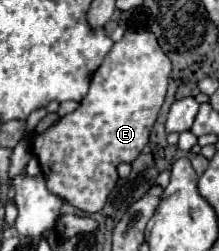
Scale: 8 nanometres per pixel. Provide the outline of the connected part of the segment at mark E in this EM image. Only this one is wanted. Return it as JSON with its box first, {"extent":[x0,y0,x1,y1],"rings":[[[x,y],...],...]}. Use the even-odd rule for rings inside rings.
{"extent":[30,30,172,212],"rings":[[[148,30],[126,32],[124,38],[112,46],[112,50],[98,66],[98,70],[92,74],[90,90],[80,102],[80,106],[72,114],[66,114],[58,124],[50,126],[44,134],[32,136],[30,146],[40,160],[40,168],[42,174],[46,176],[48,190],[84,212],[98,212],[106,204],[106,198],[118,180],[116,166],[120,162],[136,160],[142,148],[146,146],[150,130],[156,122],[156,116],[166,96],[170,70],[172,64],[158,46],[158,40],[152,32]]]}

